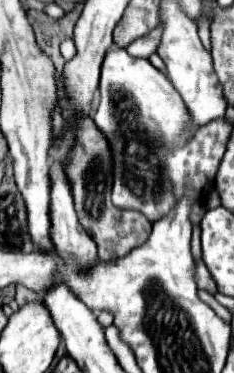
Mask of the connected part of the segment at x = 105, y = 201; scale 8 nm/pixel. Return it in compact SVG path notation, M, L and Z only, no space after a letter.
M91 118L77 120L75 126L79 128L75 130L77 144L75 144L75 150L67 166L67 174L73 186L75 210L77 210L81 226L87 230L87 234L97 244L99 258L105 262L115 260L115 258L129 254L133 248L145 244L145 240L151 234L151 222L147 222L147 218L135 210L119 210L111 204L111 182L113 182L111 164L113 162L111 162L109 144L105 136L99 134L99 128L95 126Z

